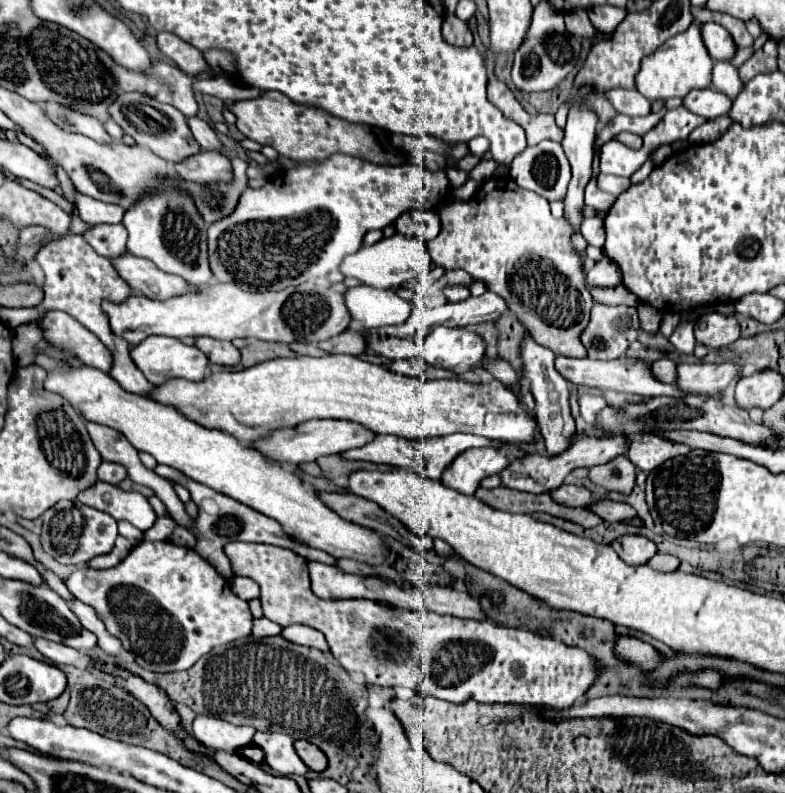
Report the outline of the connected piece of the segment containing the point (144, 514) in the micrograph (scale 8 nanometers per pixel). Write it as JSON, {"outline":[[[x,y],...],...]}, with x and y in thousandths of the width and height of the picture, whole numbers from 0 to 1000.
{"outline":[[[122,608],[120,615],[99,623],[99,633],[130,643],[148,656],[163,656],[178,671],[186,671],[196,663],[199,648],[191,633],[176,620],[158,620],[143,610]]]}

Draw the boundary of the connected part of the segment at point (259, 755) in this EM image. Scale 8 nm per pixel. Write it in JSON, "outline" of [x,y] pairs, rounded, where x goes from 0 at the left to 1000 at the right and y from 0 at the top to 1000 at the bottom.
{"outline":[[[316,938],[313,943],[306,943],[306,946],[303,946],[303,953],[313,956],[313,958],[318,958],[318,961],[324,961],[324,963],[331,963],[331,961],[336,958],[336,948],[334,948],[329,941],[324,941],[324,938]]]}

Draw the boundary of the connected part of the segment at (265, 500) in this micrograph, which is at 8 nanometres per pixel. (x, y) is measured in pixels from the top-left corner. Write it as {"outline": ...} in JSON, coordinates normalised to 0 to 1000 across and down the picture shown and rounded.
{"outline":[[[115,462],[61,467],[56,489],[84,502],[107,530],[140,537],[158,547],[173,567],[194,573],[201,585],[211,585],[245,603],[247,608],[262,610],[270,618],[288,623],[336,651],[349,653],[354,661],[359,661],[362,671],[369,678],[413,694],[425,704],[451,704],[466,711],[492,711],[492,686],[487,681],[487,673],[431,653],[431,648],[410,636],[403,620],[387,618],[377,598],[362,593],[357,585],[334,578],[331,570],[324,570],[324,565],[306,560],[293,547],[257,540],[255,535],[237,530],[224,515],[206,512],[186,499],[161,494],[135,469]]]}

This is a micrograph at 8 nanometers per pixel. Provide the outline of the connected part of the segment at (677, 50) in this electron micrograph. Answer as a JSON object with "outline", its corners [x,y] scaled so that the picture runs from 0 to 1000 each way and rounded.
{"outline":[[[882,30],[869,45],[859,45],[843,55],[836,66],[818,76],[818,86],[810,96],[810,113],[825,126],[851,126],[851,124],[871,124],[879,113],[902,111],[907,103],[907,73],[894,55],[894,45],[889,40],[889,30]]]}

